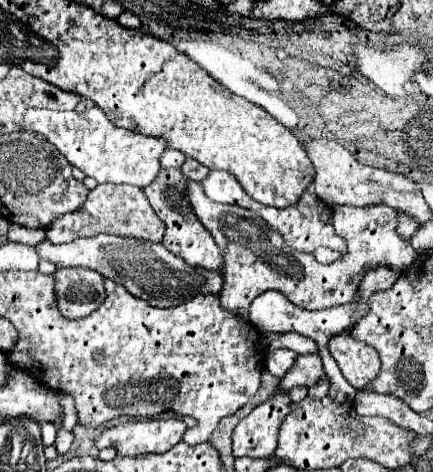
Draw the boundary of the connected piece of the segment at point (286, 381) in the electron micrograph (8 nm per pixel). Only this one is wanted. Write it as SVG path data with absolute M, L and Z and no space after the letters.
M316 353L312 355L298 355L294 367L284 375L284 379L280 381L280 387L282 389L292 389L292 387L298 387L298 385L304 385L304 387L312 387L318 377L324 375L324 369L322 369L322 361Z

